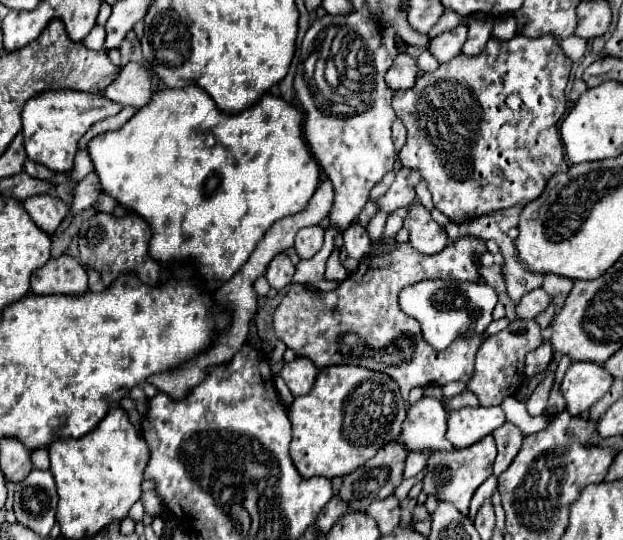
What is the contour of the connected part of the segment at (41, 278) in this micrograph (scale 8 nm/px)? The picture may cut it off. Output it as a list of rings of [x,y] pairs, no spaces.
[[[71,255],[53,257],[33,273],[31,291],[37,295],[81,295],[87,291],[87,273]]]

